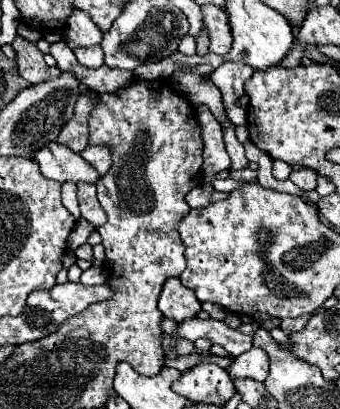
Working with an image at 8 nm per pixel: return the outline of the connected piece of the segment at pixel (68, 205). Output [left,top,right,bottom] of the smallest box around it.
[61,183,81,219]

